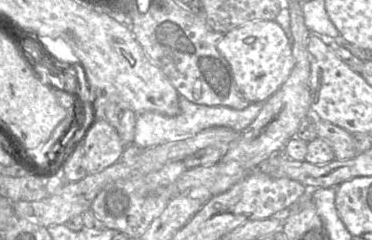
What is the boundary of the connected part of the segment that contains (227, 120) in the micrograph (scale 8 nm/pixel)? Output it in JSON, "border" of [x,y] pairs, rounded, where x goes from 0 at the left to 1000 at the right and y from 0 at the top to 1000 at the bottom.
{"border":[[[481,396],[484,471],[473,483],[446,483],[414,463],[368,475],[358,600],[376,617],[403,617],[449,592],[513,575],[535,550],[570,529],[616,529],[645,554],[685,500],[707,429],[672,429],[664,450],[637,458],[605,442],[524,433]]]}

